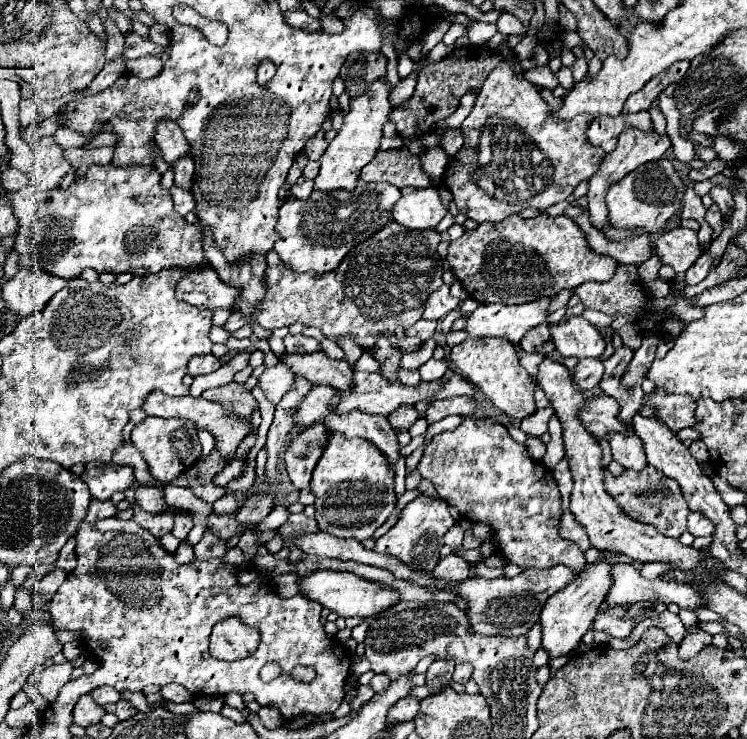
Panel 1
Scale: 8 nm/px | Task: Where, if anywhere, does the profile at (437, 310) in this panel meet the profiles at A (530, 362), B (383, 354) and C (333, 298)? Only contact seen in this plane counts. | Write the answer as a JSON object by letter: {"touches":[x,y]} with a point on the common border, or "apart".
{"A":"apart","B":"apart","C":{"touches":[427,298]}}

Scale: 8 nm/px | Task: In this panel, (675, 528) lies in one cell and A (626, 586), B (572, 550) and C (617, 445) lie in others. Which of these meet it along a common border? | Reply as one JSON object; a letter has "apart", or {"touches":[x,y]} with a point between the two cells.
{"A":"apart","B":"apart","C":{"touches":[634,470]}}

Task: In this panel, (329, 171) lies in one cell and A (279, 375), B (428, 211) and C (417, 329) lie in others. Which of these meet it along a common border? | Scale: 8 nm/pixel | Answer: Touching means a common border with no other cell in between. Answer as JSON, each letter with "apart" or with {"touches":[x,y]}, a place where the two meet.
{"A":"apart","B":"apart","C":"apart"}

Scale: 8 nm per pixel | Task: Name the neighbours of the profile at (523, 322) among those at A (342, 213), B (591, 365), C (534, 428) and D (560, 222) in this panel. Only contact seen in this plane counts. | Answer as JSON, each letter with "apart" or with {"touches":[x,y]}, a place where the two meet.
{"A":"apart","B":"apart","C":"apart","D":{"touches":[516,304]}}

